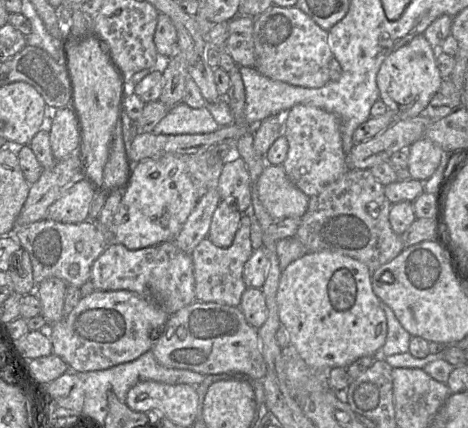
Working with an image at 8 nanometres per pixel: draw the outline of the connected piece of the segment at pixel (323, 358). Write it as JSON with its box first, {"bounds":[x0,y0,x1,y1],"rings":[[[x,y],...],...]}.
{"bounds":[276,251,387,370],"rings":[[[331,251],[308,252],[282,271],[276,297],[279,320],[287,330],[290,344],[313,370],[347,368],[361,357],[379,356],[387,336],[387,320],[381,301],[373,292],[371,274],[364,263]]]}

